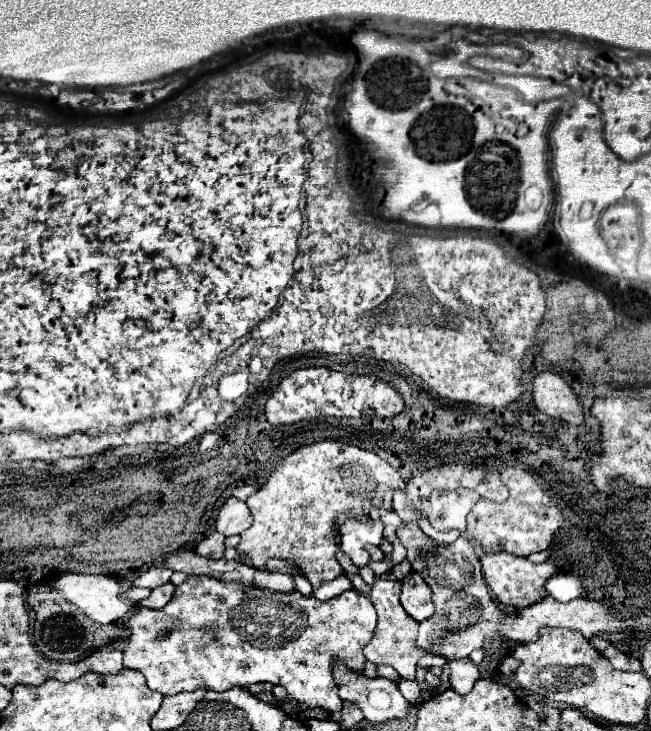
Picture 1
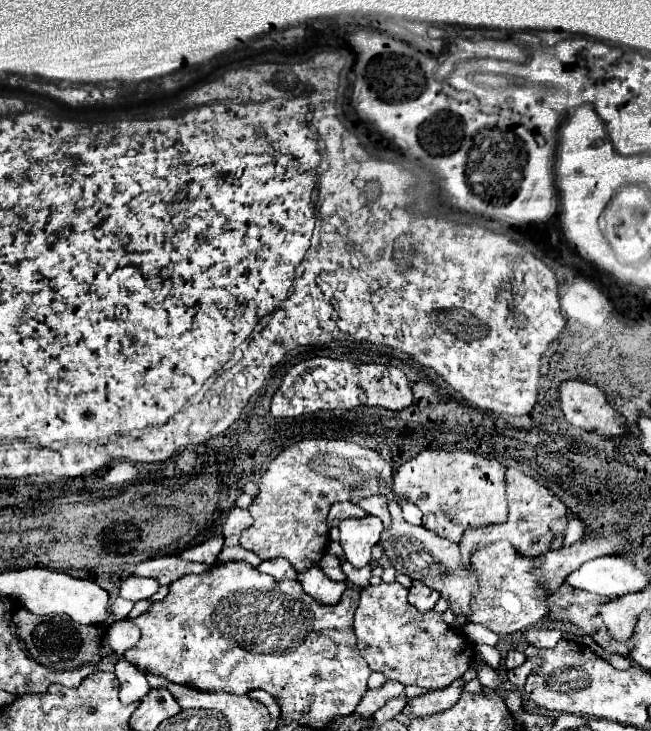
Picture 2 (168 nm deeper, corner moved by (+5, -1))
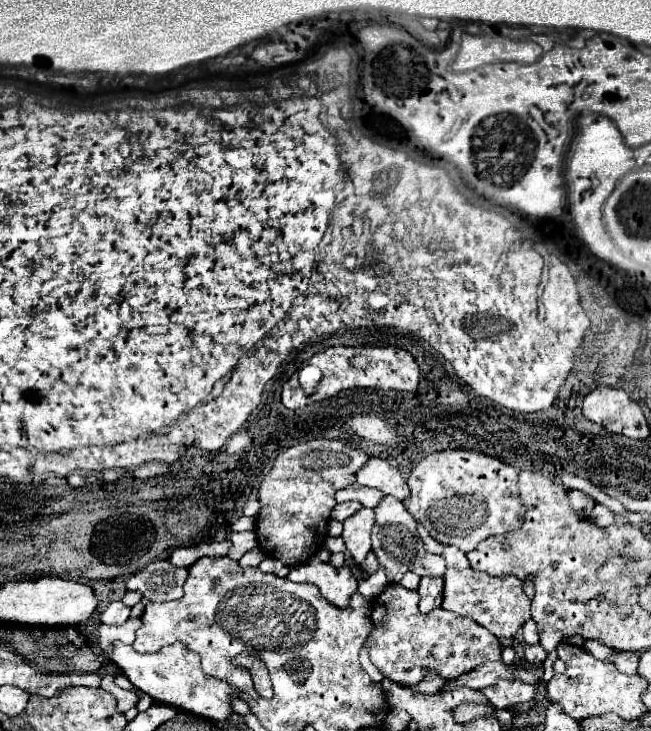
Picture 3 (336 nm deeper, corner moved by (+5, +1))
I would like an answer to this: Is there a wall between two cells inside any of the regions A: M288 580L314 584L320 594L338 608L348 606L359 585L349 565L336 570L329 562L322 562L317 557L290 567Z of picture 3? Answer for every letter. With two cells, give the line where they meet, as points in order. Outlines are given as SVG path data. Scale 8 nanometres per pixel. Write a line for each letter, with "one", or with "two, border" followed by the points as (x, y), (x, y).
A: one

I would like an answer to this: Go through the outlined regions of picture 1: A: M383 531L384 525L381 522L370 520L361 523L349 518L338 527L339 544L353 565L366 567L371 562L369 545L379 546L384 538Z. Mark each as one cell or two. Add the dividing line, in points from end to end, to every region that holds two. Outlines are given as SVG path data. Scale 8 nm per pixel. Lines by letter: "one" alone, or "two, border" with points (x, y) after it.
A: one

